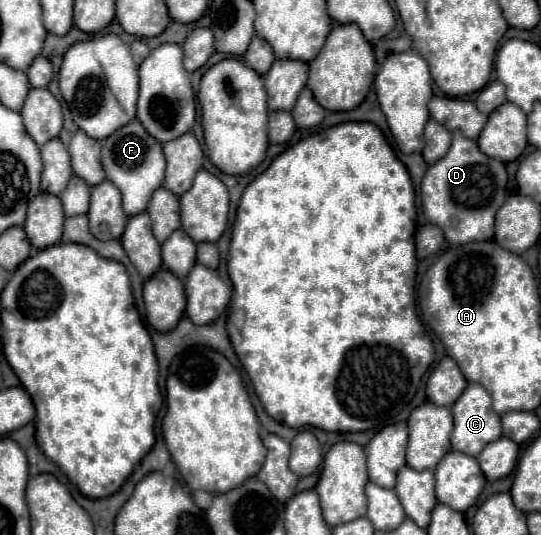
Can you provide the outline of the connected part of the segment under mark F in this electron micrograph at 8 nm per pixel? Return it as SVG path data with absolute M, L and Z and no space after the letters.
M135 119L127 123L125 127L117 129L111 137L103 141L101 149L101 161L103 169L107 173L107 179L119 187L123 193L123 211L131 217L137 213L143 213L147 209L147 201L151 199L151 193L163 183L163 169L165 169L165 157L161 151L161 143L155 141L143 125Z

